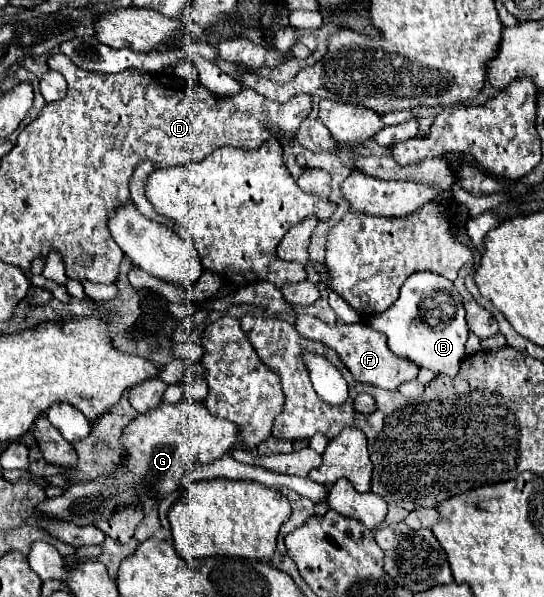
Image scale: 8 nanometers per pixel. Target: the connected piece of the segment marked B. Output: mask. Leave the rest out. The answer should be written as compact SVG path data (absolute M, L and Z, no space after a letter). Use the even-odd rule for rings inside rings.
M415 272L411 274L397 298L397 302L371 318L365 320L369 328L383 332L391 352L397 356L413 360L417 366L429 368L435 374L455 376L461 360L465 358L467 342L467 320L463 308L463 296L455 290L453 282L435 272Z

